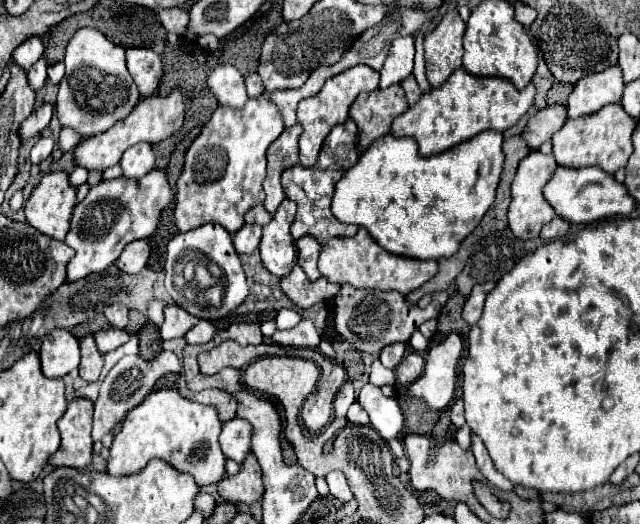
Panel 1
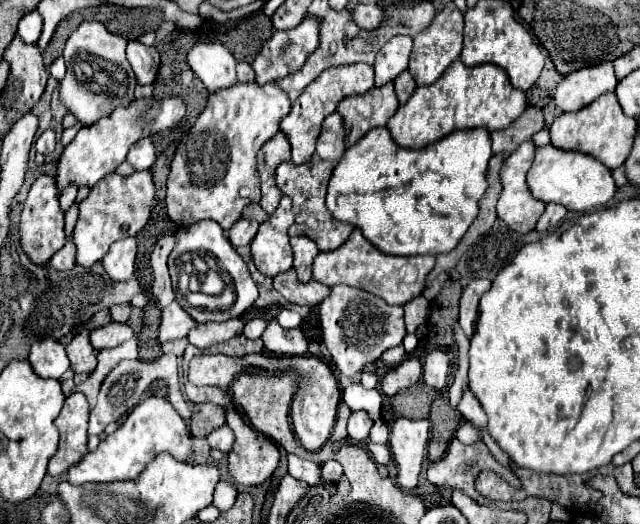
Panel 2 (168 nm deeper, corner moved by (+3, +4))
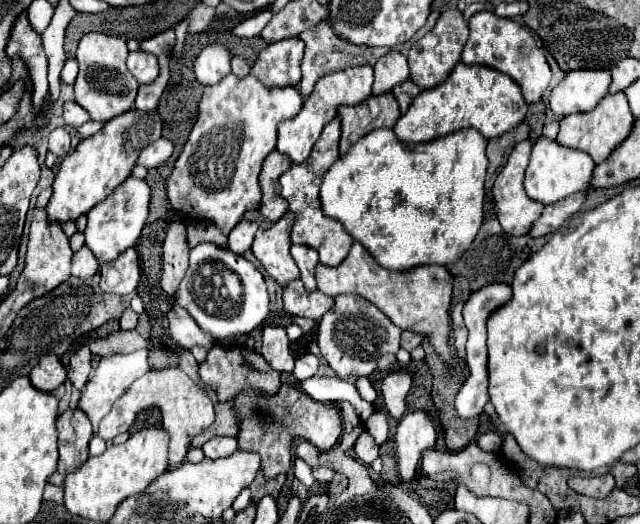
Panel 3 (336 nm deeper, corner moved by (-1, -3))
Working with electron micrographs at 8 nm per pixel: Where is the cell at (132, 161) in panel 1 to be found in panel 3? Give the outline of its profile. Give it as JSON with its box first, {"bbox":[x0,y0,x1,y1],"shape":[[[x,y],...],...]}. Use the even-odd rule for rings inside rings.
{"bbox":[138,138,174,168],"shape":[[[158,138],[156,142],[148,144],[142,150],[142,154],[138,158],[138,164],[146,166],[146,168],[158,168],[162,162],[166,162],[172,156],[172,150],[174,150],[174,146],[172,146],[170,140]]]}

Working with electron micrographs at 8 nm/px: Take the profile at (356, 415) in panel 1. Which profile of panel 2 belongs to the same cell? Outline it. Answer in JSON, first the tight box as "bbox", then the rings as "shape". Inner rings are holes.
{"bbox":[348,411,372,443],"shape":[[[356,411],[348,419],[348,437],[354,443],[366,443],[368,441],[368,431],[372,427],[372,419],[366,415],[366,411]]]}

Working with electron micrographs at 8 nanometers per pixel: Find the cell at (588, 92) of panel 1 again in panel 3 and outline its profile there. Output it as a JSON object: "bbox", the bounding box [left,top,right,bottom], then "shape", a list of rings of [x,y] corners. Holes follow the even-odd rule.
{"bbox":[550,70,608,118],"shape":[[[572,70],[550,92],[550,108],[560,118],[576,112],[590,112],[608,94],[608,86],[608,70]]]}

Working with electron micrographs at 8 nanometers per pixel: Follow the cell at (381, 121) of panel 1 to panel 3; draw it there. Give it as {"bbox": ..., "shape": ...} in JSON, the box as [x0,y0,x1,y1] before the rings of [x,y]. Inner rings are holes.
{"bbox":[338,92,400,154],"shape":[[[392,92],[370,96],[356,106],[340,106],[338,116],[342,120],[340,154],[346,154],[352,144],[376,128],[392,128],[400,118],[398,102]]]}

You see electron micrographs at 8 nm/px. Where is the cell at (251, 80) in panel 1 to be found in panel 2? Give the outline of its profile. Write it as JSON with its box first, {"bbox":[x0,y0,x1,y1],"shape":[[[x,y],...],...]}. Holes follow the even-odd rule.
{"bbox":[236,63,256,83],"shape":[[[238,63],[236,71],[238,71],[238,81],[240,83],[254,83],[256,75],[254,75],[254,69],[248,63]]]}

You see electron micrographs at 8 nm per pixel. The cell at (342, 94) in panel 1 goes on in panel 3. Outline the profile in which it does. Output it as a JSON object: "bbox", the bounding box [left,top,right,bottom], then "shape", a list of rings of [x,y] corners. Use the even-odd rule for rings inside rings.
{"bbox":[276,66,374,164],"shape":[[[372,66],[344,68],[344,70],[330,72],[324,78],[320,78],[320,82],[316,84],[314,92],[304,98],[304,106],[296,114],[296,118],[280,122],[280,126],[278,126],[278,146],[276,148],[280,152],[284,152],[286,156],[290,156],[294,164],[304,162],[310,156],[316,140],[320,138],[322,128],[326,126],[326,122],[330,122],[336,116],[338,106],[342,106],[342,104],[356,106],[356,104],[364,102],[372,94],[372,82],[374,82]]]}

